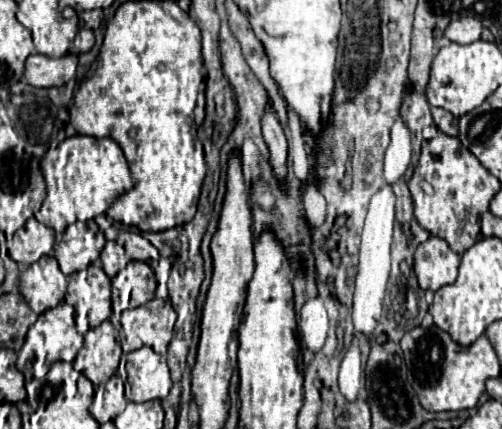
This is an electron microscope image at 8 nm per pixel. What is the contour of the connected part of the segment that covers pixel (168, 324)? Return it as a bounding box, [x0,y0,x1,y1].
[120,298,176,354]

